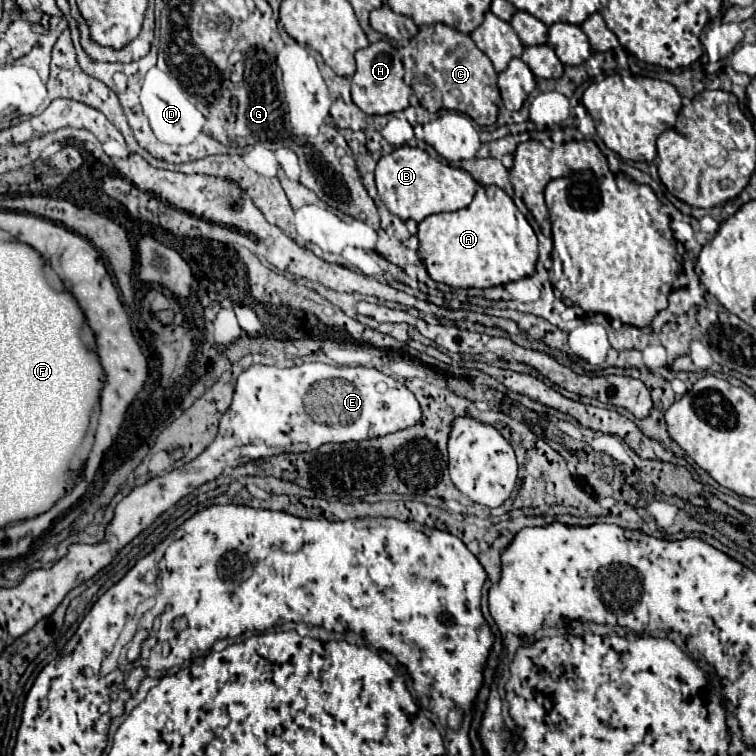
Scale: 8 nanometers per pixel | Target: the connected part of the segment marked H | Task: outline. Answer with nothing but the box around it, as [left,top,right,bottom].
[352,41,412,115]

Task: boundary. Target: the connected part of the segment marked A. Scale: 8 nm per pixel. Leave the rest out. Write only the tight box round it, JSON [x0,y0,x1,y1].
[418,185,538,287]

